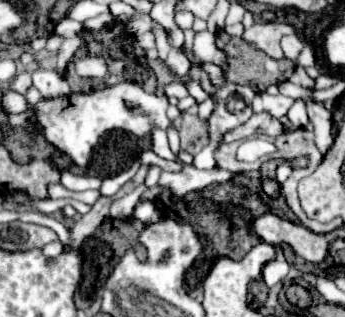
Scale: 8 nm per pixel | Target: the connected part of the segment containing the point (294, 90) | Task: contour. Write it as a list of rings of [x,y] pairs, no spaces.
[[[285,81],[278,86],[280,94],[294,99],[307,98],[311,95],[312,90],[302,86],[295,85],[289,81]]]

